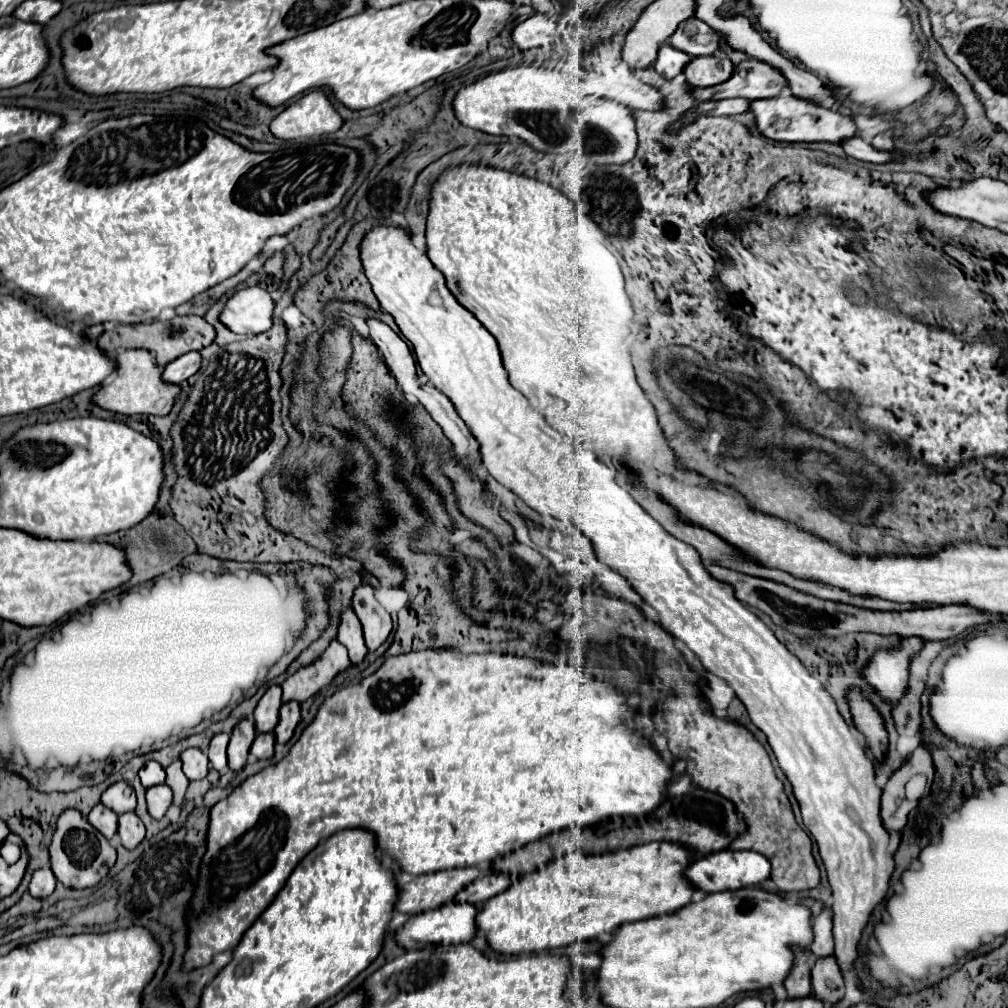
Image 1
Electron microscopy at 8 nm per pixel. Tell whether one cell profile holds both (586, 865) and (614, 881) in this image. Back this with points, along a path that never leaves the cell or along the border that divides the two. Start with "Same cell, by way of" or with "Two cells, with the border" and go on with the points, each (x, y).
Same cell, by way of (597, 882), (612, 889)

